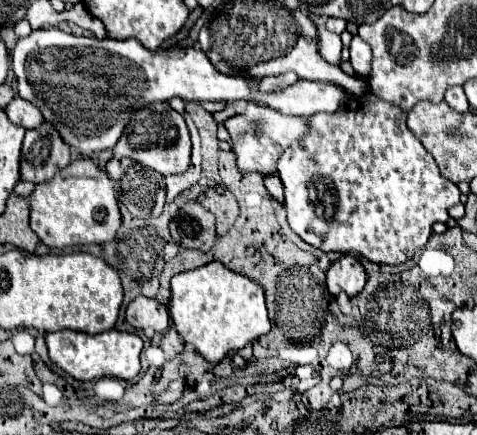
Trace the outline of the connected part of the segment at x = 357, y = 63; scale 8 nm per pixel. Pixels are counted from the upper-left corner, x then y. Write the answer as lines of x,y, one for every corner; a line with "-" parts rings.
354,36
352,44
350,44
350,64
358,76
366,78
370,74
372,48
360,36

